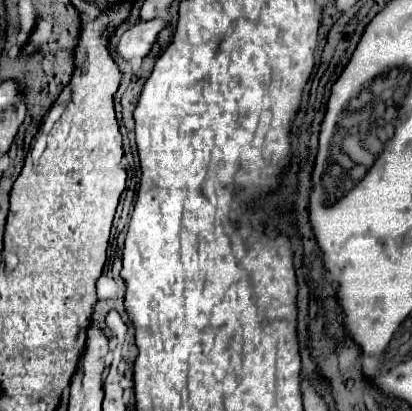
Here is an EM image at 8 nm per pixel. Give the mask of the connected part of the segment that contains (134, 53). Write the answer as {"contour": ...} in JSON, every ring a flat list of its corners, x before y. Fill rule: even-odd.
{"contour":[[156,17,152,21,140,21,136,23,132,29,128,29,120,43,118,43,118,53,122,55,122,59,130,61,134,57,146,57,152,49,152,45,156,43,160,31,168,25,168,19]]}

